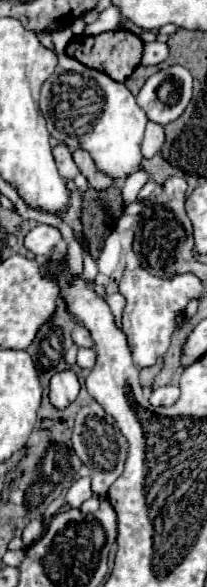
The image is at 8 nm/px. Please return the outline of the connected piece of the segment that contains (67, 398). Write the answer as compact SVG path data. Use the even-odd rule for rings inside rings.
M67 368L51 378L49 400L57 410L65 410L77 398L77 394L79 394L79 380L73 370Z

